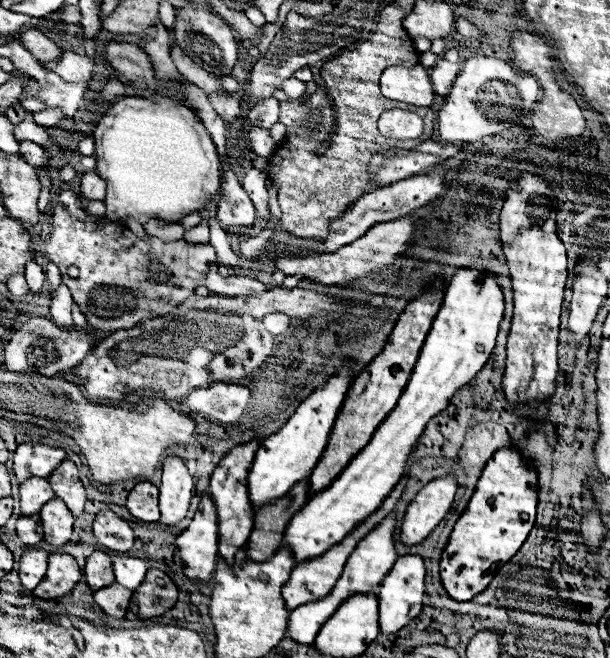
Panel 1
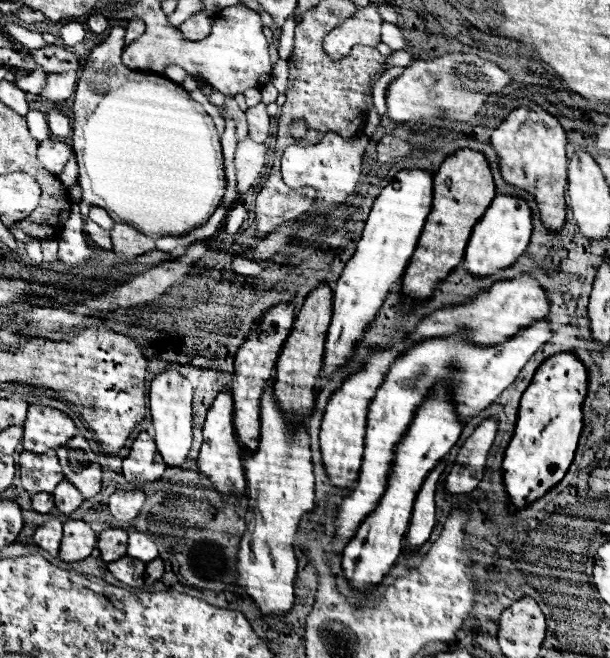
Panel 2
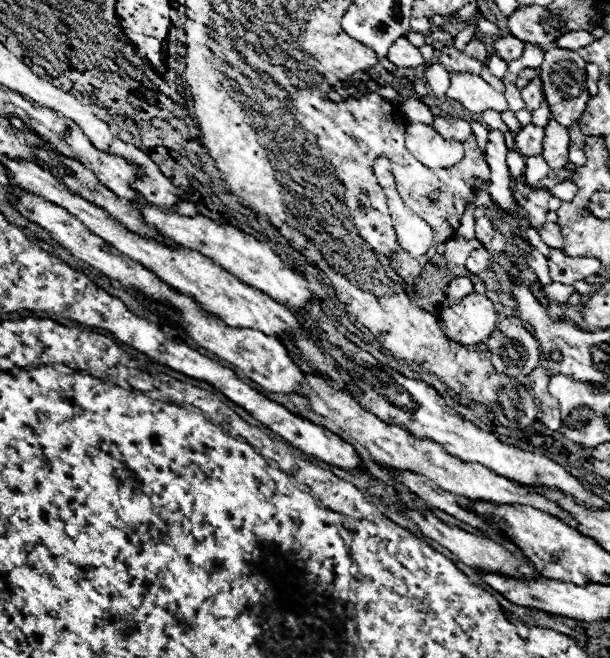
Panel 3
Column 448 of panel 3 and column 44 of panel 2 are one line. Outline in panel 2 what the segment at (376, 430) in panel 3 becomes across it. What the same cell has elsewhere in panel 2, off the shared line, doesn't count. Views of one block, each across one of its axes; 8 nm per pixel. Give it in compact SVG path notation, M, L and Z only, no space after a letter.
M48 450L46 454L22 452L18 464L20 464L22 486L28 494L38 494L38 492L52 494L56 484L64 478L56 458L56 450Z

